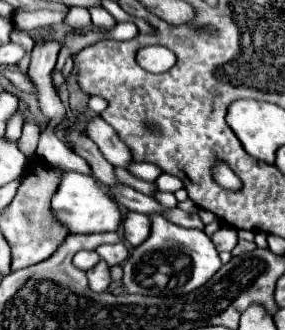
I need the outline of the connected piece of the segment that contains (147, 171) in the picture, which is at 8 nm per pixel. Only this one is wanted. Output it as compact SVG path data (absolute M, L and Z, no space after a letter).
M131 163L131 173L145 181L155 181L161 175L161 169L155 163Z

